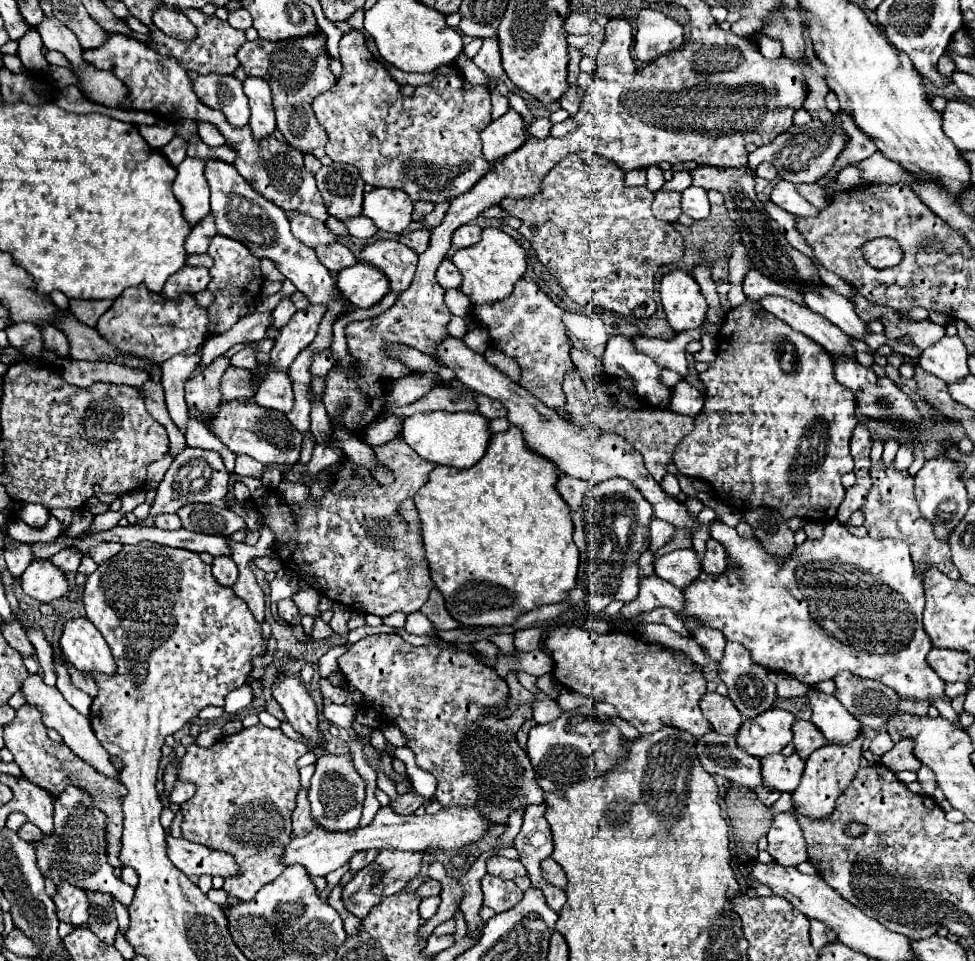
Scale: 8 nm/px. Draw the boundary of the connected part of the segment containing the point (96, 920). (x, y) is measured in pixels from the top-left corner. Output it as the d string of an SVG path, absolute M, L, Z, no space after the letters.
M86 891L86 899L90 903L90 917L88 917L88 929L106 945L114 945L118 923L114 913L114 901L112 895Z

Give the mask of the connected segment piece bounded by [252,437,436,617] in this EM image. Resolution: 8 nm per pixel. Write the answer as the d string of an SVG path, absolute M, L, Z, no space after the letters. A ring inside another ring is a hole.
M402 437L372 447L372 451L376 461L392 471L392 485L380 485L370 469L344 457L332 485L318 503L314 503L312 495L302 503L288 503L280 491L266 487L266 495L252 499L252 505L276 535L274 553L282 565L296 575L312 577L316 589L330 601L378 617L396 611L410 615L420 611L434 589L422 555L414 493L428 481L436 465L420 459Z

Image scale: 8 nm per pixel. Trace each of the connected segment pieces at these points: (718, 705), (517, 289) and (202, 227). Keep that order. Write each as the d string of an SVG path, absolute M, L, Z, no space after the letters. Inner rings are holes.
M706 693L704 699L700 699L702 703L702 711L708 717L710 725L714 727L714 731L722 733L722 735L736 735L740 725L742 725L742 717L740 711L732 705L732 701L728 697L722 697L718 693Z
M520 279L514 285L510 297L492 305L480 305L472 309L476 321L488 329L496 347L518 361L520 365L520 387L530 391L550 409L562 409L566 395L562 391L564 375L574 369L570 361L570 339L562 323L562 309L556 307L548 295L544 295L536 283Z
M212 213L206 215L202 221L198 221L198 225L194 225L192 233L188 235L186 239L186 251L188 255L194 255L194 253L206 253L208 249L208 243L210 239L216 235L216 225L214 225L214 217Z

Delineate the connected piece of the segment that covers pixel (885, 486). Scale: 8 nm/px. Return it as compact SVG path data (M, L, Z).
M876 463L870 468L872 486L864 503L864 527L872 539L902 539L910 547L910 557L914 561L914 573L922 579L922 575L936 567L948 577L958 577L956 567L950 561L948 543L934 535L932 523L920 513L918 501L914 497L914 479L908 469L896 469L894 463Z

